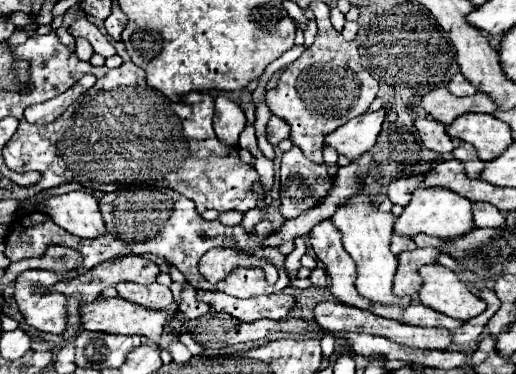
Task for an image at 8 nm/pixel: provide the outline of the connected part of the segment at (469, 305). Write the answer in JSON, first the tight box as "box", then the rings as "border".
{"box":[418,266,488,320],"border":[[[424,266],[420,270],[420,276],[424,280],[422,290],[418,292],[420,302],[436,312],[460,320],[470,320],[488,308],[488,304],[482,298],[474,296],[468,284],[446,266]]]}

